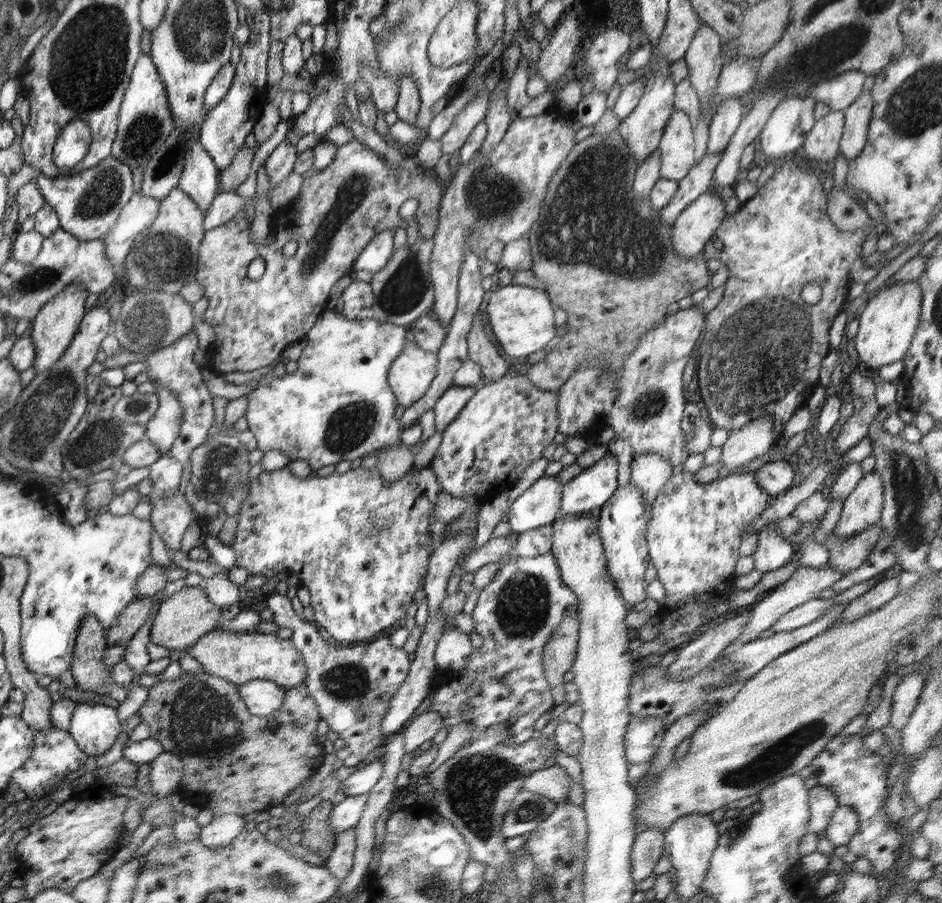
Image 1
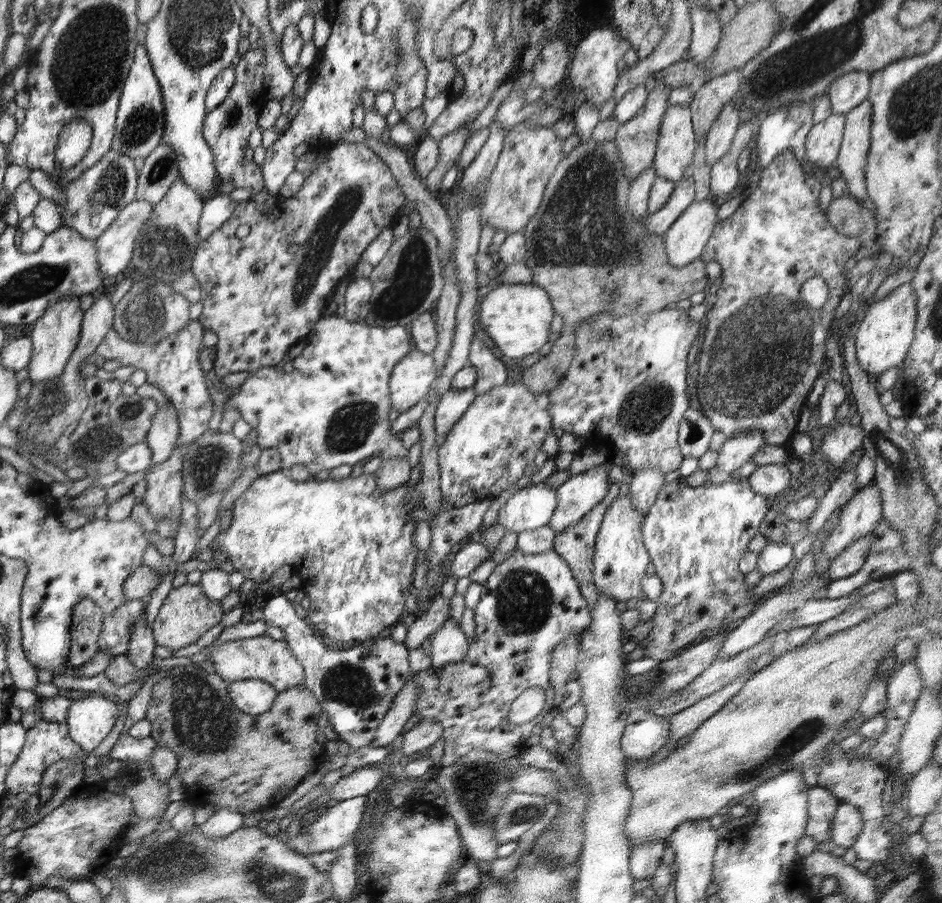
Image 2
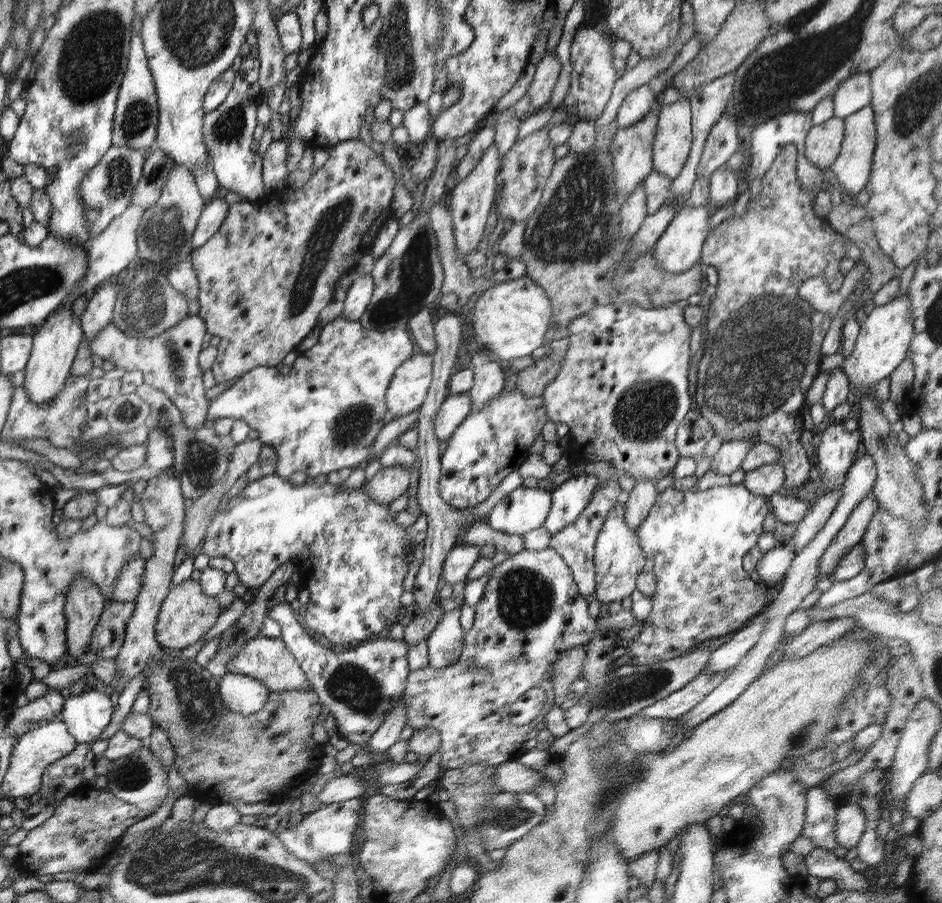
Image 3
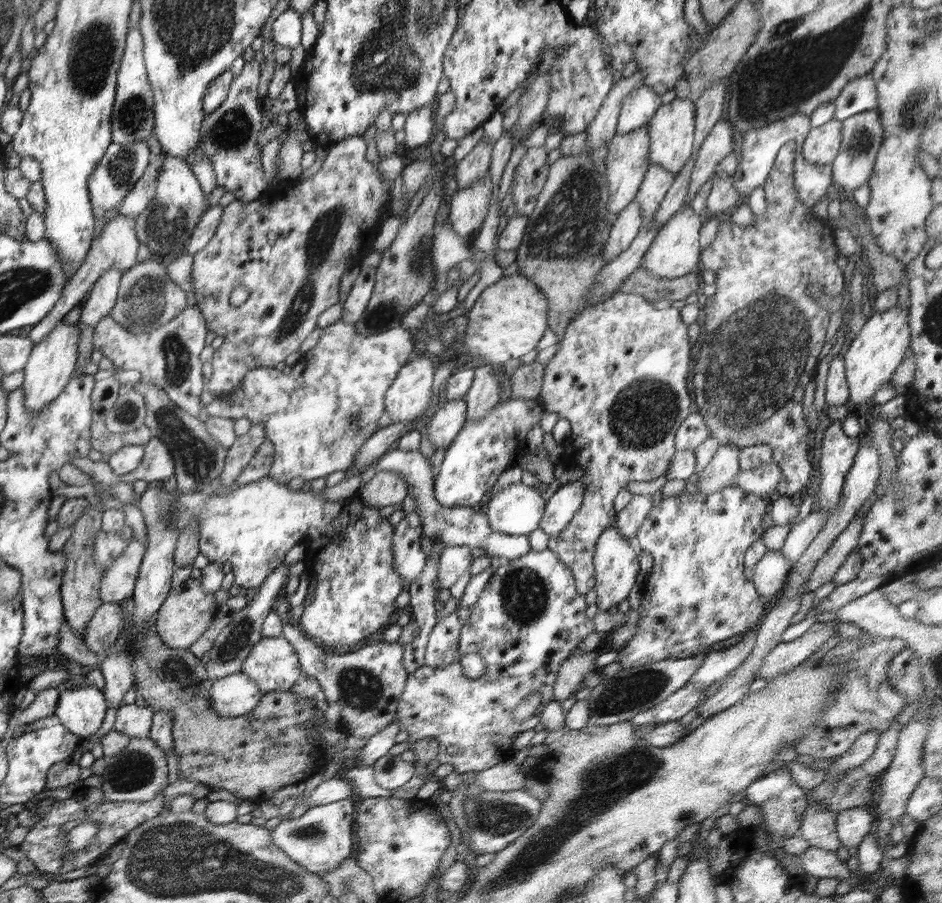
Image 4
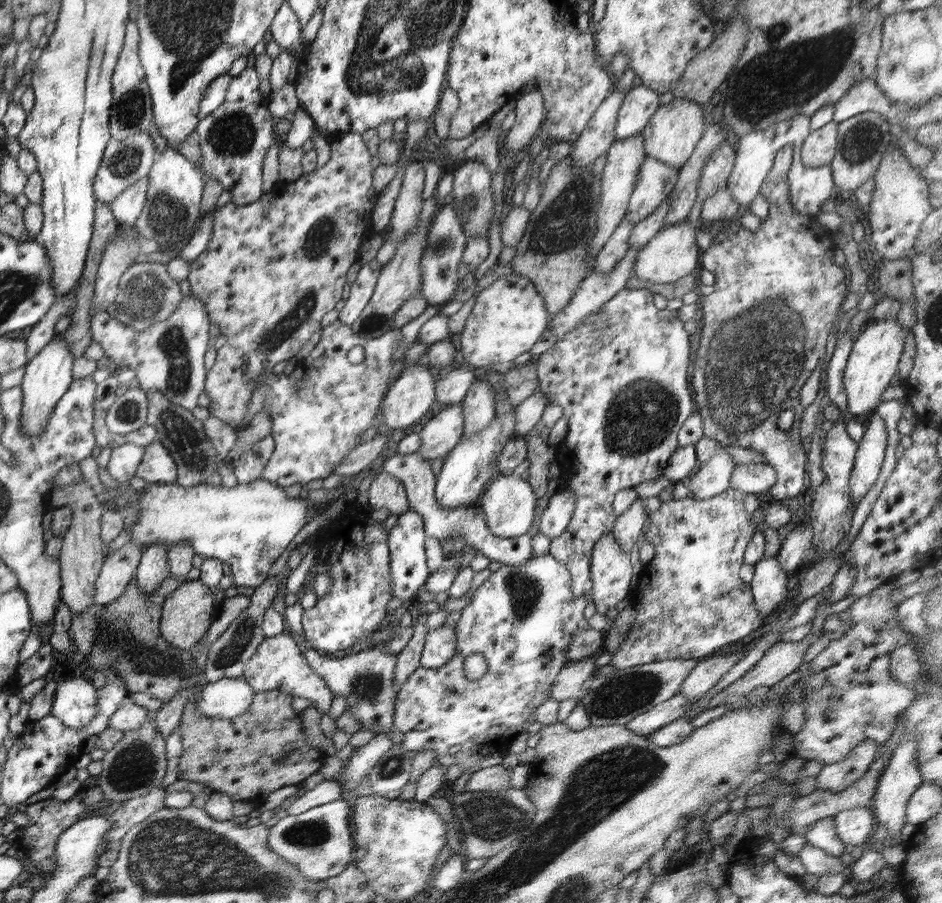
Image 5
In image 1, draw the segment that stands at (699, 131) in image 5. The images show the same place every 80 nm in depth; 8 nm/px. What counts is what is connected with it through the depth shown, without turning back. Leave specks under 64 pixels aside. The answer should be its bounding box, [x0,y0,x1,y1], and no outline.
[659,108,695,180]

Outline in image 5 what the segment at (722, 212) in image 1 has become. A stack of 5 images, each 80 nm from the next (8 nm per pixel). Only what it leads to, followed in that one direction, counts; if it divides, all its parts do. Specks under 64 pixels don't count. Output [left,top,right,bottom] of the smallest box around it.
[633,220,702,284]

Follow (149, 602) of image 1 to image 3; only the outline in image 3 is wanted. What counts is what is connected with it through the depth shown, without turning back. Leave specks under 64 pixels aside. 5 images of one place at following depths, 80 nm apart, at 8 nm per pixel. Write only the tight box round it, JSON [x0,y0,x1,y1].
[90,601,135,659]

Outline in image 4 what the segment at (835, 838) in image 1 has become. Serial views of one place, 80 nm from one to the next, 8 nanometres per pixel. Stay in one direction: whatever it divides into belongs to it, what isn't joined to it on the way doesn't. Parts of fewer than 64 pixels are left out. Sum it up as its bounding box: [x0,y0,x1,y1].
[836,807,876,847]

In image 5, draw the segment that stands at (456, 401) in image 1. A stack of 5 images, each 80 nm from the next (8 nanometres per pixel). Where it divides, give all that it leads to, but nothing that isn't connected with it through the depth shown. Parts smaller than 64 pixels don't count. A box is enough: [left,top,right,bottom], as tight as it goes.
[418,403,464,462]

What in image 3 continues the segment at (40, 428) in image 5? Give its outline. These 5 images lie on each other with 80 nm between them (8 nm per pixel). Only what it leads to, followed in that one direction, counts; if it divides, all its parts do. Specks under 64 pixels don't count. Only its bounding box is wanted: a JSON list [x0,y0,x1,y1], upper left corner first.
[23,307,85,405]

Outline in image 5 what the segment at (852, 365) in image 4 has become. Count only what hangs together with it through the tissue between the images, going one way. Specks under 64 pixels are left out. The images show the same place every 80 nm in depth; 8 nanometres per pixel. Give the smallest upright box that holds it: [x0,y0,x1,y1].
[843,318,908,418]

